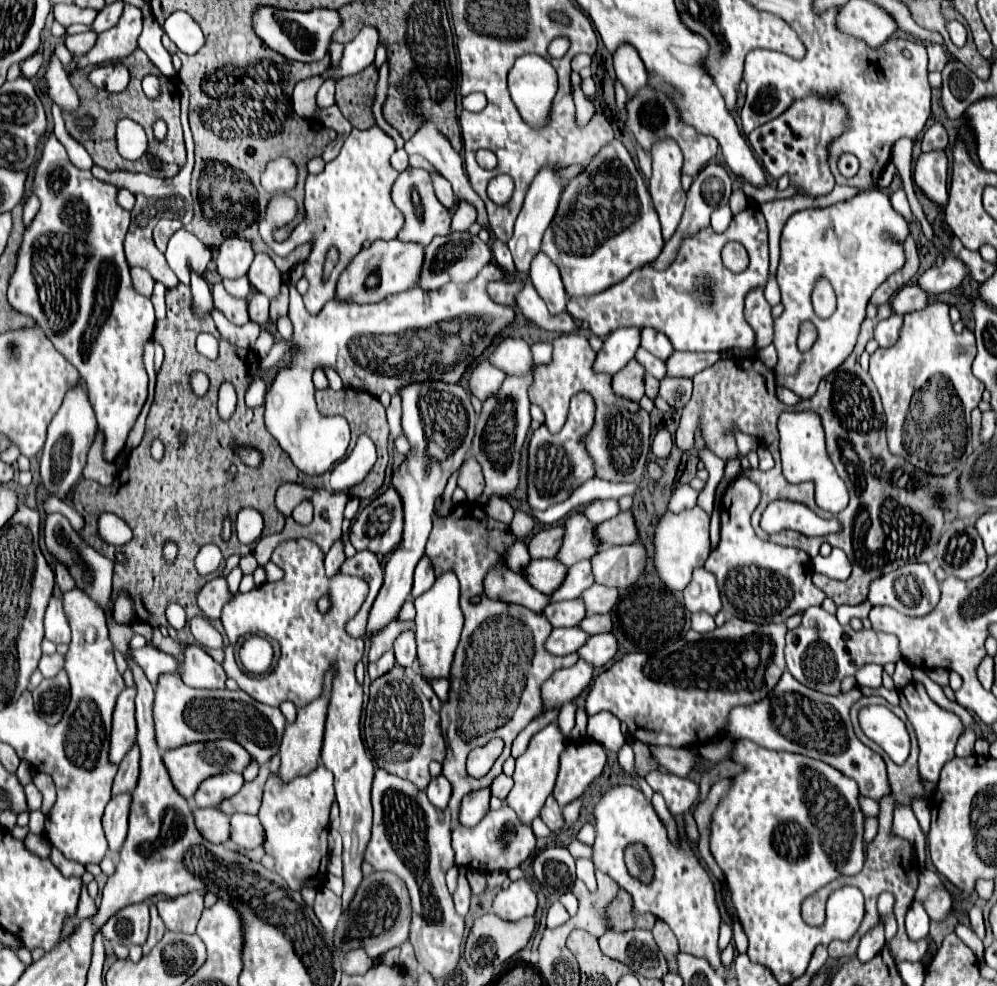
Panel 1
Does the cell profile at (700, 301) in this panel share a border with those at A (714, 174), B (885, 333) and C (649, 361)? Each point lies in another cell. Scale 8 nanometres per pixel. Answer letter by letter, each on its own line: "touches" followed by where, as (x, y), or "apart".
A: touches (678, 249)
B: apart
C: apart

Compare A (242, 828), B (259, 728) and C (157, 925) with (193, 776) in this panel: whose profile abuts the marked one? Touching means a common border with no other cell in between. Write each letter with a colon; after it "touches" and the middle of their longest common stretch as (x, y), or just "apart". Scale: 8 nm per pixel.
A: apart
B: touches (213, 740)
C: apart

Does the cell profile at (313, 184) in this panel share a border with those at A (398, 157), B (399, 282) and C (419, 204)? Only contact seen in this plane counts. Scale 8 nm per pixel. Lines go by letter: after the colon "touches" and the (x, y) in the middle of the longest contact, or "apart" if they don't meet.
A: touches (390, 162)
B: touches (344, 269)
C: touches (395, 205)

